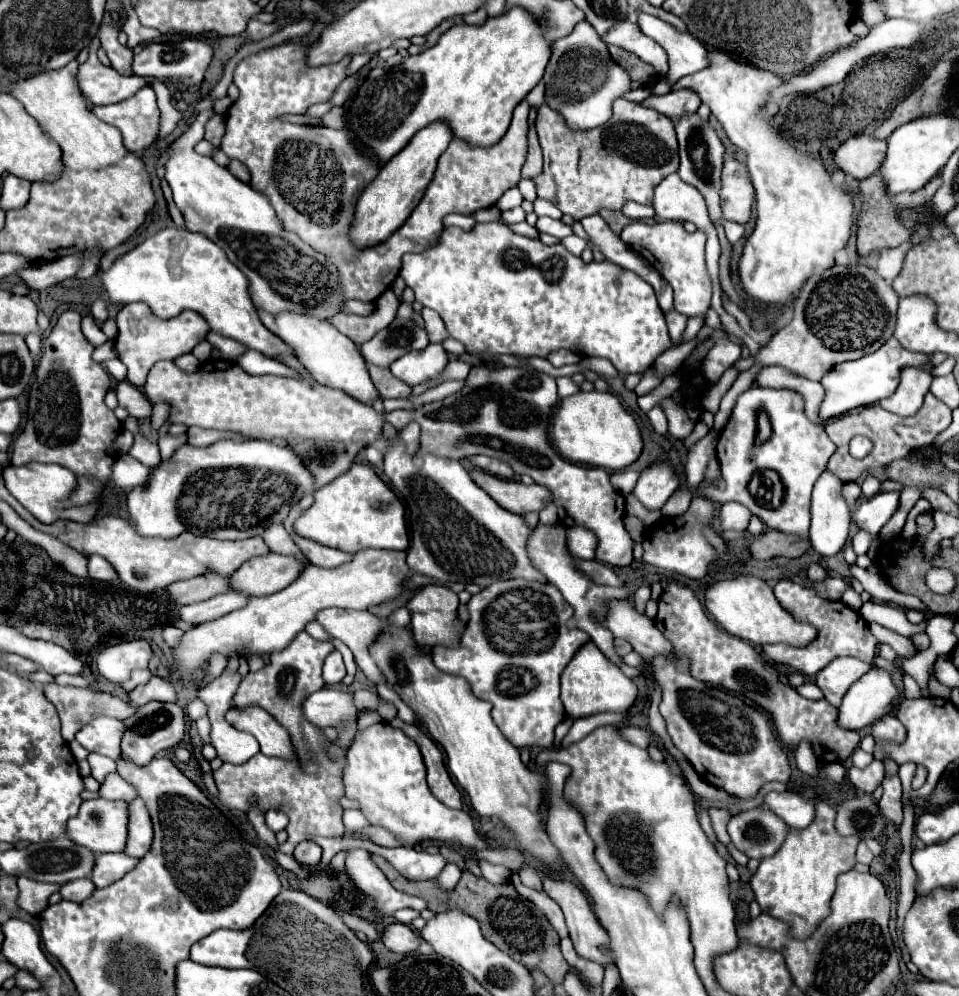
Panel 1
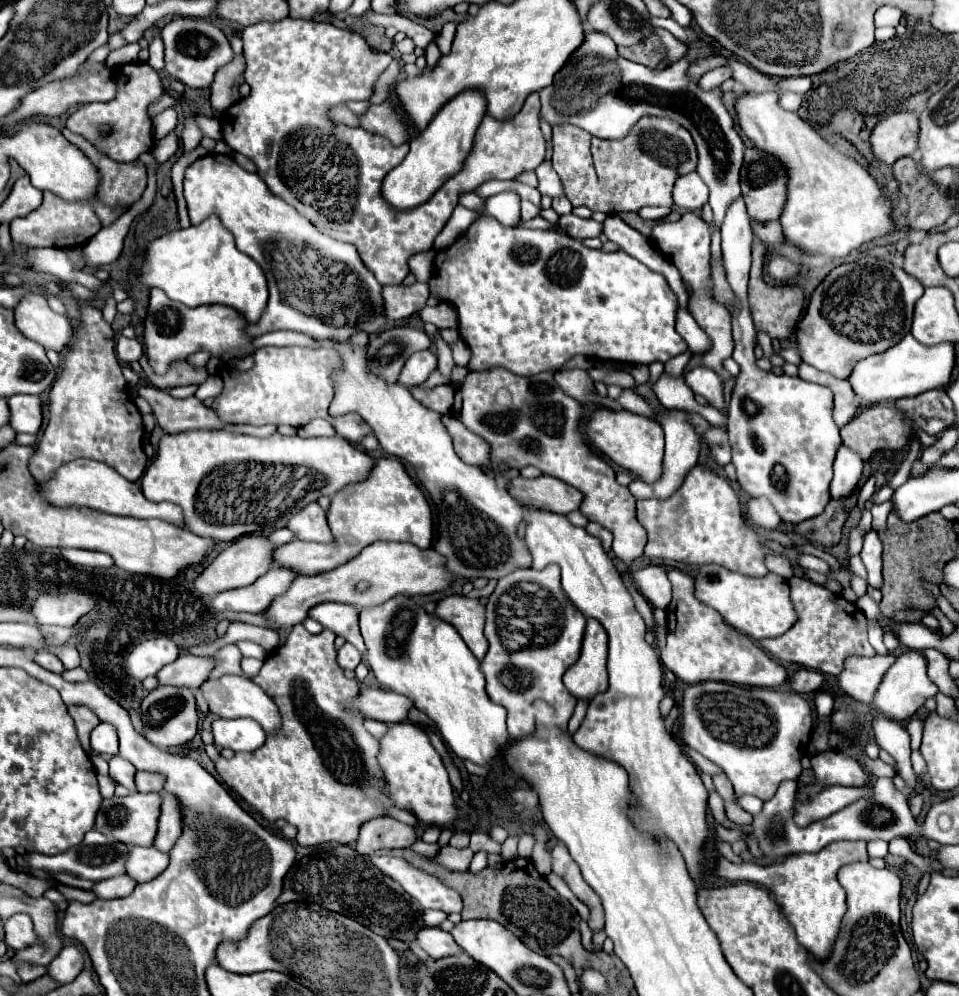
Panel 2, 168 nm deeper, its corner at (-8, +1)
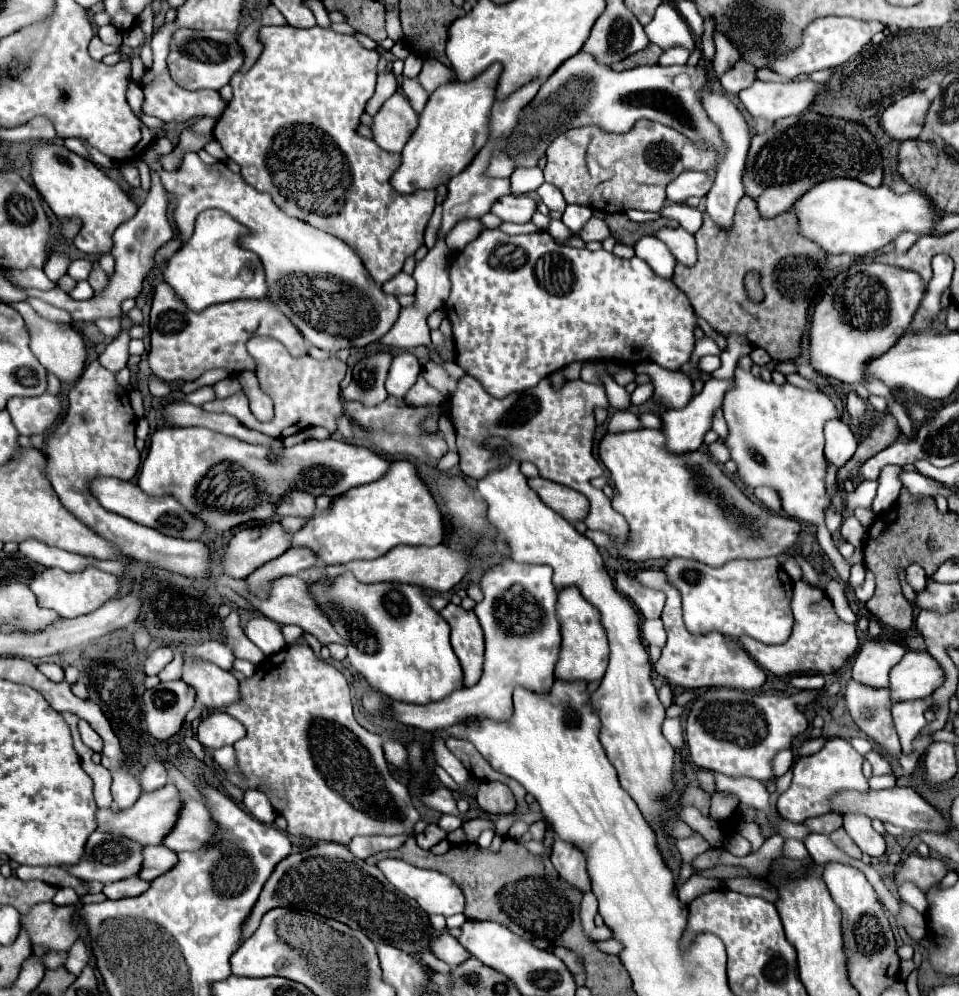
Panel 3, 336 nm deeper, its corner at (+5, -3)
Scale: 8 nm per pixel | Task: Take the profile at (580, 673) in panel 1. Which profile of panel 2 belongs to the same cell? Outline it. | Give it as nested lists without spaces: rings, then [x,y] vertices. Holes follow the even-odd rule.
[[[588,618],[582,640],[582,654],[578,662],[574,662],[572,668],[566,670],[564,686],[576,698],[592,700],[596,694],[608,688],[606,658],[608,658],[608,634],[604,632],[604,626],[598,620]]]

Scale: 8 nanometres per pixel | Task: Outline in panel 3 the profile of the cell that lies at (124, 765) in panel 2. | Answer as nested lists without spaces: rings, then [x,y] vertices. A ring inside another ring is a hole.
[[[111,770],[111,794],[113,794],[113,802],[117,808],[129,808],[137,802],[137,798],[141,796],[141,786],[137,782],[137,778],[129,772],[129,770]]]

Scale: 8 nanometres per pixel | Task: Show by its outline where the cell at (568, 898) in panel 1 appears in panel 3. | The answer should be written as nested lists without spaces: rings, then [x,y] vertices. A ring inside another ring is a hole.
[[[555,840],[553,842],[553,850],[551,850],[551,862],[555,866],[555,870],[559,872],[559,876],[575,886],[581,894],[589,892],[589,876],[585,870],[585,856],[571,844],[563,842],[563,840]]]

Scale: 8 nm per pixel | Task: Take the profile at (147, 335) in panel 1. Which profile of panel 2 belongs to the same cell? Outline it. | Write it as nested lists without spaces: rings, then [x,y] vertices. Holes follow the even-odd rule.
[[[154,288],[150,292],[148,318],[144,324],[144,346],[148,362],[158,374],[164,374],[172,362],[186,360],[190,354],[198,350],[206,350],[218,358],[222,354],[232,354],[232,358],[250,356],[254,354],[254,346],[252,346],[252,336],[246,334],[246,326],[248,326],[246,318],[230,306],[212,304],[212,306],[188,308],[180,302],[170,300],[162,290]]]

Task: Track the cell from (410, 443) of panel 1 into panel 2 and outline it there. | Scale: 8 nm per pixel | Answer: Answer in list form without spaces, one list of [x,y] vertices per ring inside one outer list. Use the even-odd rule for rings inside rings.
[[[437,332],[435,335],[436,347],[437,347],[437,357],[438,365],[437,367],[440,370],[440,373],[447,379],[447,382],[450,383],[450,375],[453,367],[456,365],[452,356],[452,351],[450,347],[443,339],[441,339],[440,332]]]

